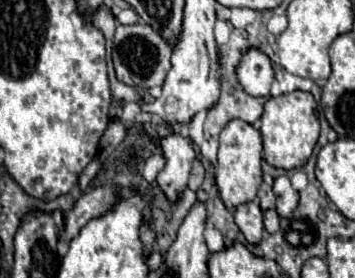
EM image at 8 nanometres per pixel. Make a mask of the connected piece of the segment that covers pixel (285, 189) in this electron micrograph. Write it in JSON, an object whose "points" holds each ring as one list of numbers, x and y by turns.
{"points":[[285,175,277,177,273,183,273,193,277,195,277,213,281,217,289,217,289,213,293,213,293,209,297,207,297,201,299,201,299,193,291,187,289,177,285,177]]}

